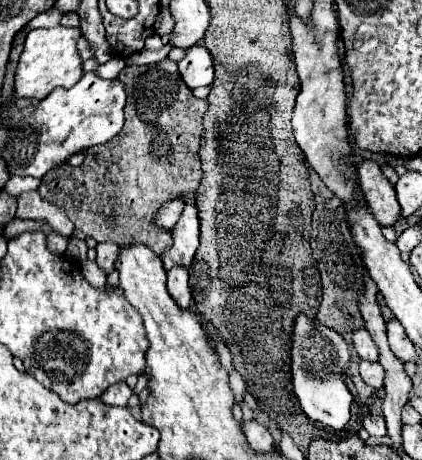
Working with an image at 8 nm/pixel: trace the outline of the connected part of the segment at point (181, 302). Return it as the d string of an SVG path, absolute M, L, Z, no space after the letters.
M174 266L168 272L168 292L170 292L170 296L176 300L176 304L180 308L188 308L188 304L192 300L190 286L188 286L188 268Z

